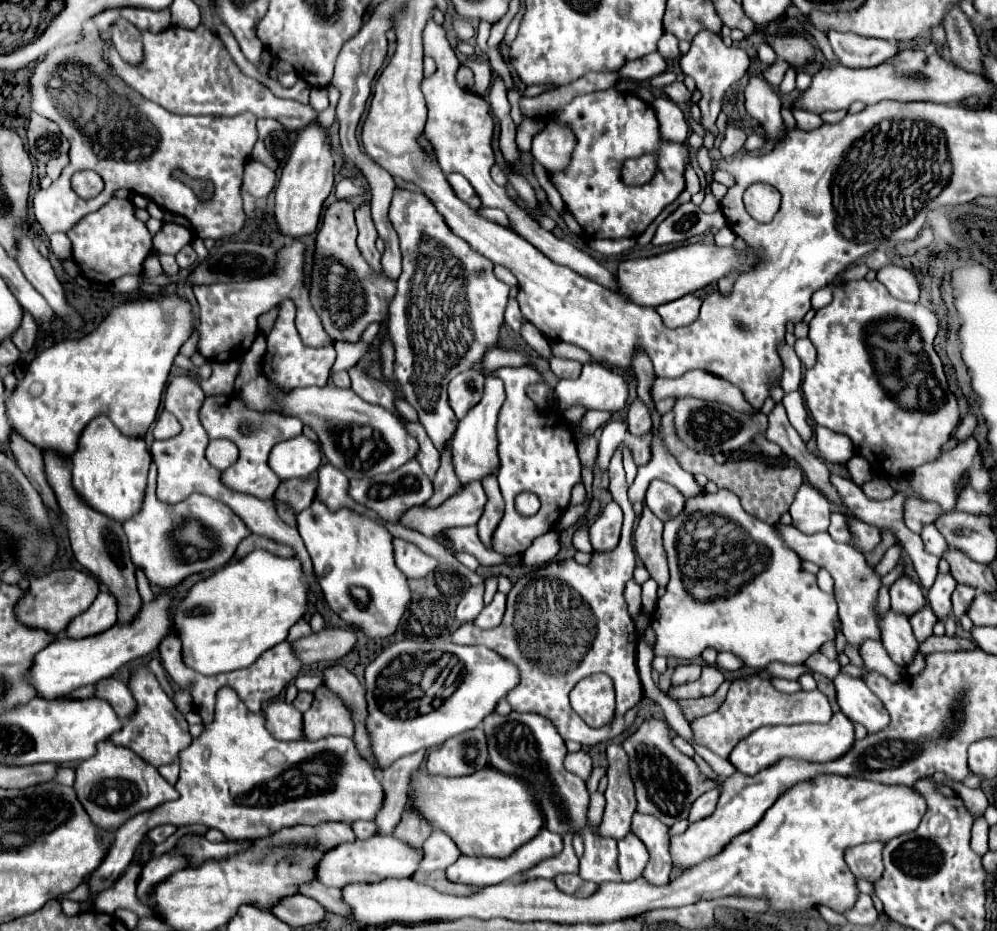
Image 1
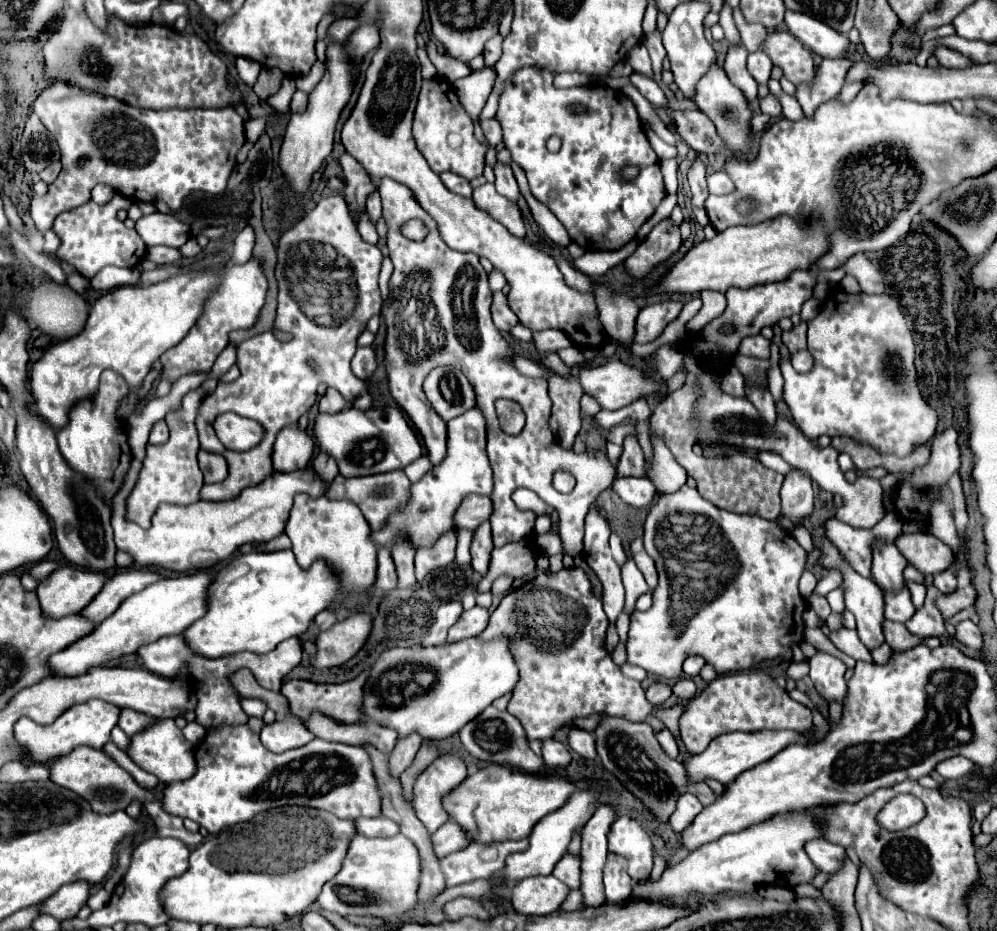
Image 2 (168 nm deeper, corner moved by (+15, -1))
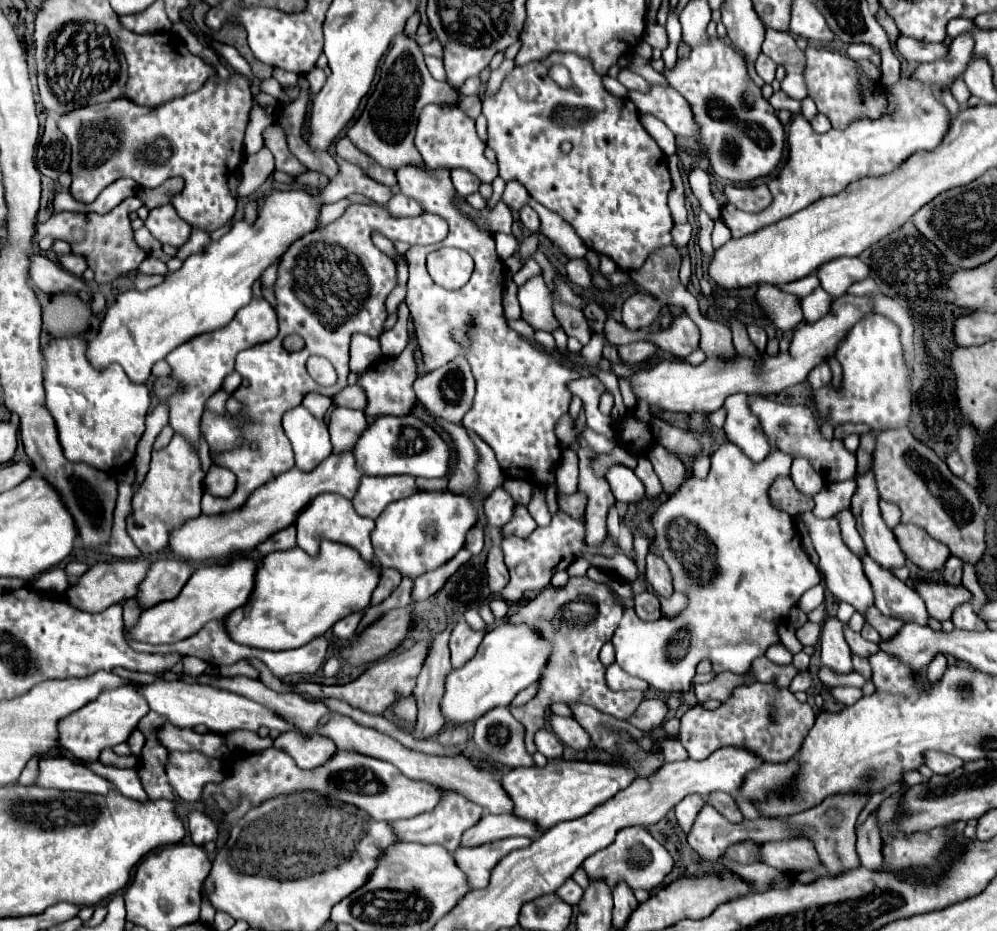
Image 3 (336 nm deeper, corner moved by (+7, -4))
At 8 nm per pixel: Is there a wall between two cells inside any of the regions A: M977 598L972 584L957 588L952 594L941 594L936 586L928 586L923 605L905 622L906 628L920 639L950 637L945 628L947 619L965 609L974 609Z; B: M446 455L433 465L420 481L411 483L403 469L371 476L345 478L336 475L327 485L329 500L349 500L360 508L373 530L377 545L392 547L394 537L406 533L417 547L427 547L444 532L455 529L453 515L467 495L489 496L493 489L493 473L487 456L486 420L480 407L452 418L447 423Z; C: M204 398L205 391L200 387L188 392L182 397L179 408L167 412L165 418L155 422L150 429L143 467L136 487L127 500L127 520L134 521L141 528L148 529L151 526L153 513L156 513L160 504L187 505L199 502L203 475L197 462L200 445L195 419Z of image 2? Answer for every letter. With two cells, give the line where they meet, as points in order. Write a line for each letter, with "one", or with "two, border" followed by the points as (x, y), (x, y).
A: two, border (940, 593), (935, 603), (939, 612), (946, 620)
B: two, border (412, 483), (408, 500), (404, 506), (394, 512), (383, 526), (374, 532)
C: two, border (163, 418), (169, 432), (167, 440), (163, 443), (149, 445)

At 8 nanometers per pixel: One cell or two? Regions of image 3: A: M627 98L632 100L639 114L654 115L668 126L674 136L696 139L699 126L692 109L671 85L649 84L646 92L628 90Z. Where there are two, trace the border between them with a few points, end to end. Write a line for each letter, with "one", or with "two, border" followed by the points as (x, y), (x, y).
A: one

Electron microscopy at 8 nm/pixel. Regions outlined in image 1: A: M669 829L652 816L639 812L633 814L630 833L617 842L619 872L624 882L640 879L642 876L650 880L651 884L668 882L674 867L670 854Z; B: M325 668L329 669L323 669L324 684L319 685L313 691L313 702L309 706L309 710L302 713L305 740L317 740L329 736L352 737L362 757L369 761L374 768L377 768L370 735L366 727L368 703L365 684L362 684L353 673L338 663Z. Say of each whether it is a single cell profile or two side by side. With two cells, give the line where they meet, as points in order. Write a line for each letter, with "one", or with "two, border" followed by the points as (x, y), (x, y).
A: two, border (630, 832), (642, 843), (647, 851), (647, 861), (641, 873), (642, 875)
B: two, border (324, 684), (336, 692), (348, 706), (353, 720), (354, 730), (352, 737)

